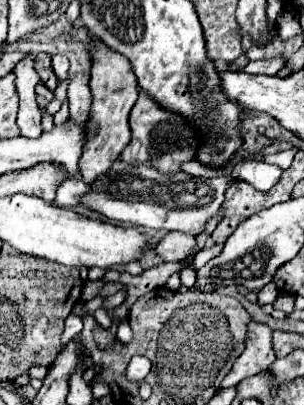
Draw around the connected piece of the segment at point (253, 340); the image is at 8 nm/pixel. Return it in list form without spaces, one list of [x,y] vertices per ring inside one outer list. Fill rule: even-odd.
[[[250,322],[248,338],[246,338],[246,350],[238,356],[228,376],[222,380],[222,388],[236,386],[240,380],[254,376],[258,372],[266,372],[270,364],[274,364],[276,354],[272,348],[272,330],[264,324]]]

